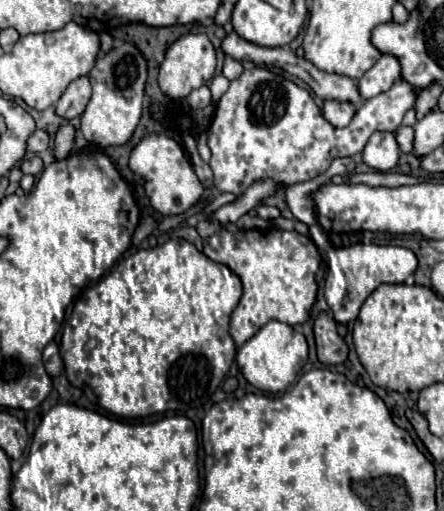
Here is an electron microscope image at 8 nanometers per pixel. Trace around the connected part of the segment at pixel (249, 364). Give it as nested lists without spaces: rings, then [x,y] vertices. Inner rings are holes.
[[[270,320],[266,326],[258,330],[256,336],[252,336],[236,354],[236,362],[244,374],[244,378],[260,388],[263,392],[278,393],[285,392],[290,384],[293,384],[302,364],[308,360],[308,344],[302,332],[296,332],[292,326]]]

